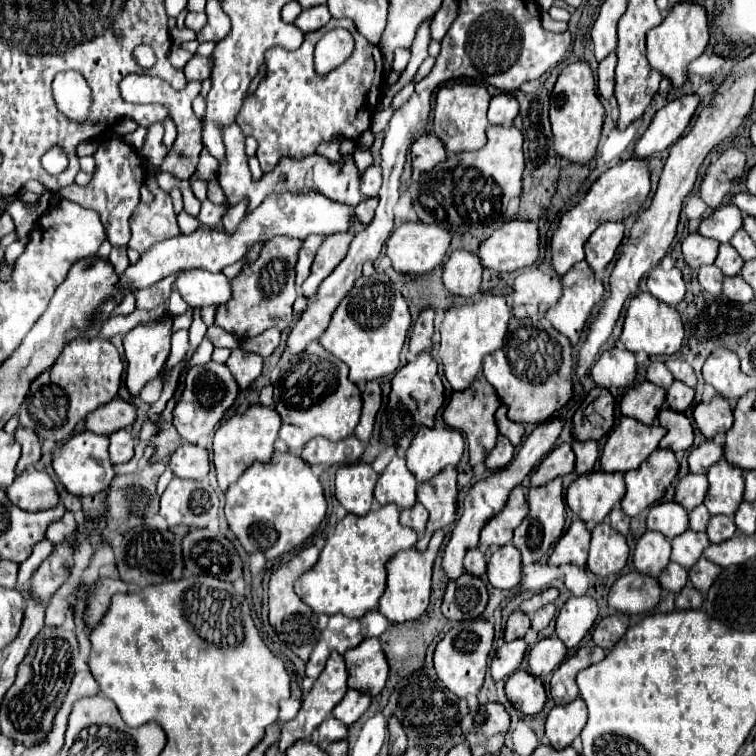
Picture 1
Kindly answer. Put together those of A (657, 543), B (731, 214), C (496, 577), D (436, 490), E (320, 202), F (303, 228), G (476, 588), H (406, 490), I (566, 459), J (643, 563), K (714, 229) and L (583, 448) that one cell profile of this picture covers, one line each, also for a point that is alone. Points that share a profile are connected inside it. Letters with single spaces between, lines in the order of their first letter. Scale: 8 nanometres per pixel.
A J
B K
C
D
E F
G
H
I
L

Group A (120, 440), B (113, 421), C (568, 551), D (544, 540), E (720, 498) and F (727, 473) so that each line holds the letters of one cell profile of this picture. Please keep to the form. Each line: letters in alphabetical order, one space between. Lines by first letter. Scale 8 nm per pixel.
A
B
C
D
E F

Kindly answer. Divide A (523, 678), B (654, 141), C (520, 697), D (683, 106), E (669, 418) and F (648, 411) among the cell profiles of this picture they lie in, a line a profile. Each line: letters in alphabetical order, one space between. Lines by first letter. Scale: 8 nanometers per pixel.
A C
B D
E
F

